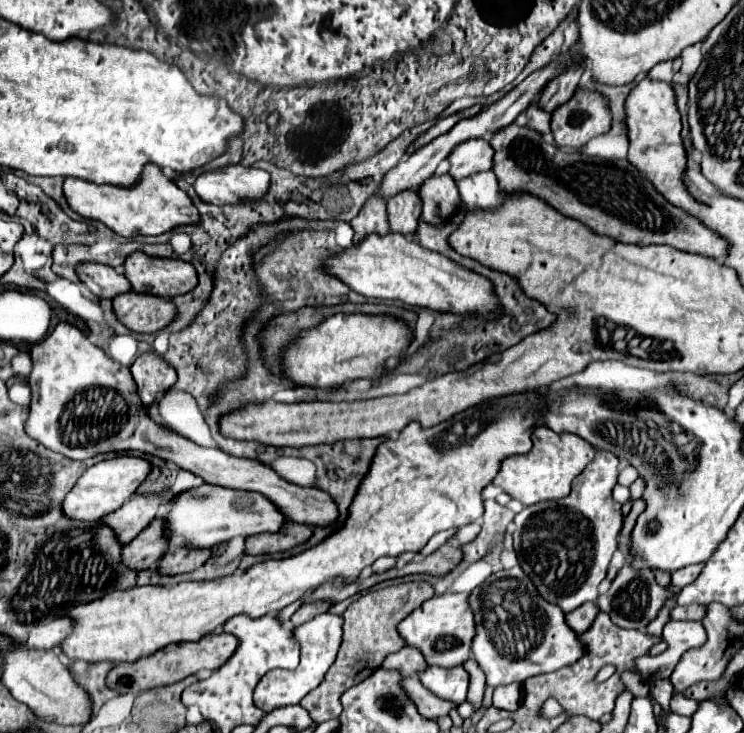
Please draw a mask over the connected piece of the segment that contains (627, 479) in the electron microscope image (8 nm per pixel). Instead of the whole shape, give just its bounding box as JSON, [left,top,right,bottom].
[618,465,638,487]

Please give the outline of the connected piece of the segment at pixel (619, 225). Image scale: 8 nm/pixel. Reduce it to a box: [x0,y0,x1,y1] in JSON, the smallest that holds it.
[490,123,728,259]

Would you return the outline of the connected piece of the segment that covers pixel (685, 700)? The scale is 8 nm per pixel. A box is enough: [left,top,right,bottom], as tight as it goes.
[670,691,698,715]

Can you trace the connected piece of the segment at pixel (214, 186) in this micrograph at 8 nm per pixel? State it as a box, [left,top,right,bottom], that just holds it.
[194,165,270,205]

